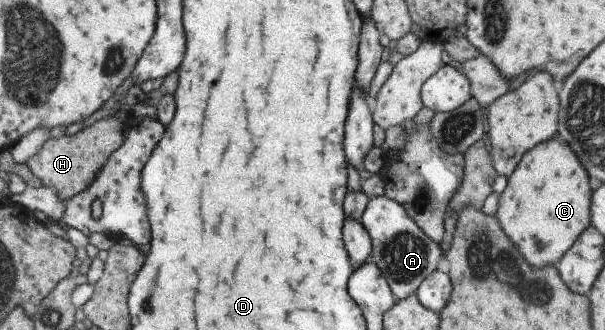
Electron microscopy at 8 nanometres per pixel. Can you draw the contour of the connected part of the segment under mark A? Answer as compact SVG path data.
M385 194L372 197L361 220L373 240L370 260L379 264L400 301L417 294L423 282L436 271L446 269L446 256L442 246L416 224L402 203L388 198Z

